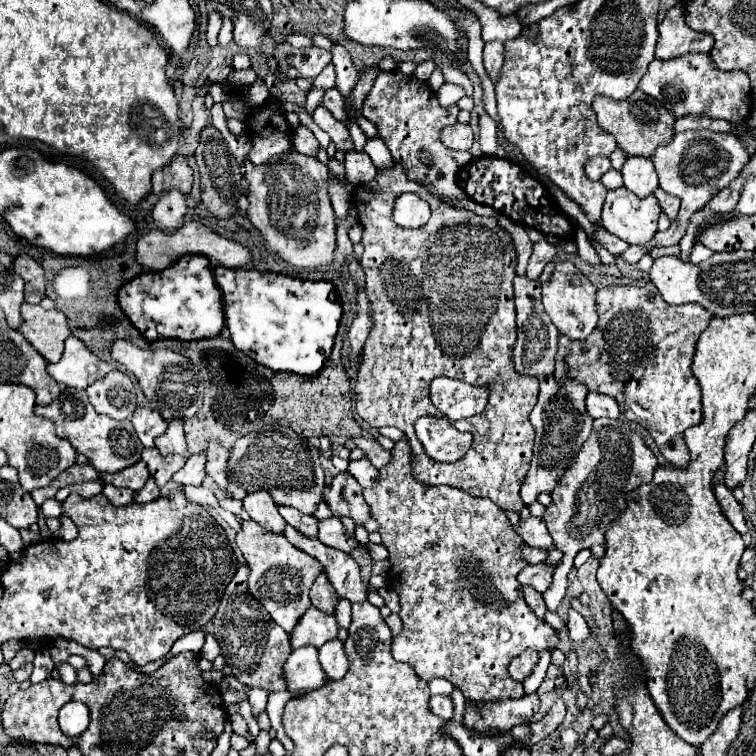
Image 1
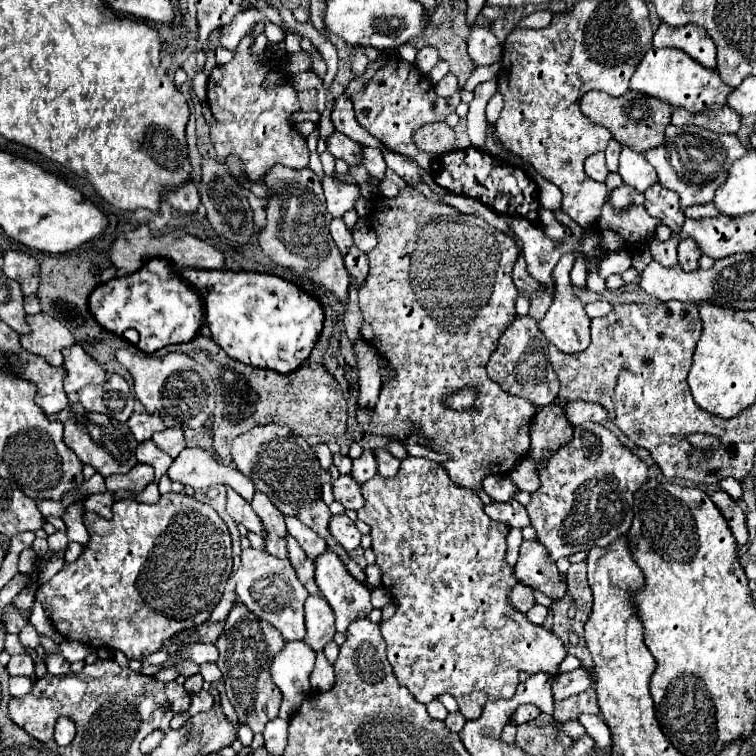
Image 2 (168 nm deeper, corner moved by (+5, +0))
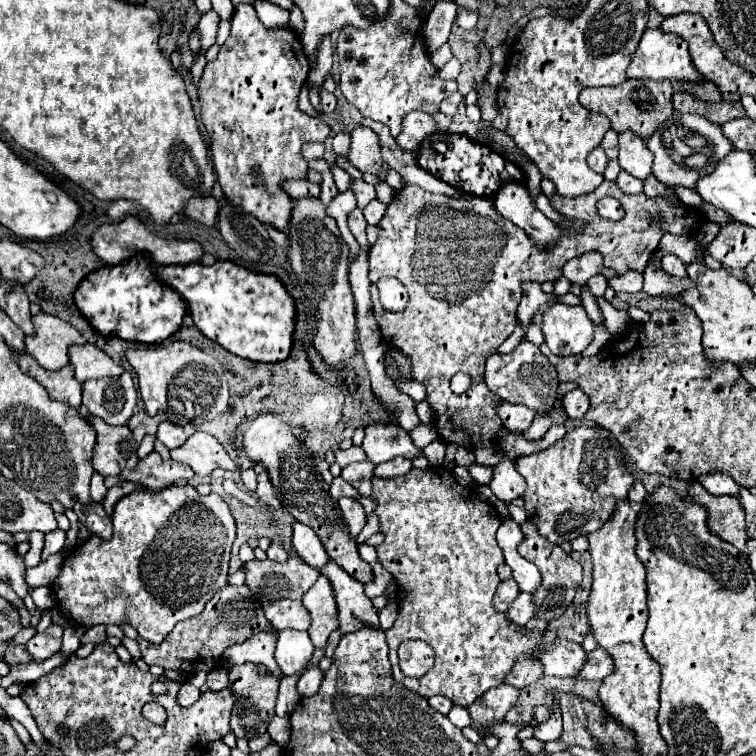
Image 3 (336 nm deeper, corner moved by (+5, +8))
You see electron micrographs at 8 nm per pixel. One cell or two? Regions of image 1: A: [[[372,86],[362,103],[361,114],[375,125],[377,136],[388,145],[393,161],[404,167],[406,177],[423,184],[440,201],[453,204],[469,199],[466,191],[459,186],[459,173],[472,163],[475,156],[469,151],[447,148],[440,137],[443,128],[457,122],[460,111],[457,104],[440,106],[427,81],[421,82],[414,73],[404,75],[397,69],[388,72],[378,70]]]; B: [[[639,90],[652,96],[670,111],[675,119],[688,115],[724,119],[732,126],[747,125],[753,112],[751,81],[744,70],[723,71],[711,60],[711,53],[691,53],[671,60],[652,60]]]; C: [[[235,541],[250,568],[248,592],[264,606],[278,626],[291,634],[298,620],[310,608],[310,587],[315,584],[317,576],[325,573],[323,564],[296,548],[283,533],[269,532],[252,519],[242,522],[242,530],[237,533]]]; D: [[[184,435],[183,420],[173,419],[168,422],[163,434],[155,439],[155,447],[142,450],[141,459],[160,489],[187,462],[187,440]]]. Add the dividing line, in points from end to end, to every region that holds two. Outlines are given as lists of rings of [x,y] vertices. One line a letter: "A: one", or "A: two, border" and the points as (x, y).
A: one
B: one
C: one
D: two, border (154, 447), (163, 455), (169, 453), (186, 455)

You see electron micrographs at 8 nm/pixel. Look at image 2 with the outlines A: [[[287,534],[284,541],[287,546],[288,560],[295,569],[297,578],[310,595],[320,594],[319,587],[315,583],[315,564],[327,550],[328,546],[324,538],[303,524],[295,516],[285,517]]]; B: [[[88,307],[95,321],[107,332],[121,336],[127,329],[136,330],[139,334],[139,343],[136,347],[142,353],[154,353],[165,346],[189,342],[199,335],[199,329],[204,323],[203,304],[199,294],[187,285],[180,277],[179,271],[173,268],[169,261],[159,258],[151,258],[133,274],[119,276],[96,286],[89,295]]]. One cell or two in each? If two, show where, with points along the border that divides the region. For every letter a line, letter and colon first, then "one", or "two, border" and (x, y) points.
A: two, border (288, 532), (298, 543), (303, 553), (313, 561)
B: one

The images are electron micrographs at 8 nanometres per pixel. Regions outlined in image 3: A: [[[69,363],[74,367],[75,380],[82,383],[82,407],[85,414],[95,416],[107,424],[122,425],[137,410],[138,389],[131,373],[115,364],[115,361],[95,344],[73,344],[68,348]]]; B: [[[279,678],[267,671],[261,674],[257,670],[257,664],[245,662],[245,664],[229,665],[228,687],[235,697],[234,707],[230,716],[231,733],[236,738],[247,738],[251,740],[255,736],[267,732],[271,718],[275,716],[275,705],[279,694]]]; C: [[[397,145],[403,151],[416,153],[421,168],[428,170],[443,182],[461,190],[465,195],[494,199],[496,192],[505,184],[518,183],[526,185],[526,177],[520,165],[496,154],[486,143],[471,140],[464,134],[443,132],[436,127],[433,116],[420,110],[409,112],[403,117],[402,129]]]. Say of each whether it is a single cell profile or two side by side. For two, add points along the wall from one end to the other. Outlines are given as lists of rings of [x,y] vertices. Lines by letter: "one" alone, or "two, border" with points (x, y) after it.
A: two, border (123, 370), (119, 375), (87, 379), (82, 383)
B: one
C: two, border (439, 130), (429, 135), (419, 145), (416, 153)

